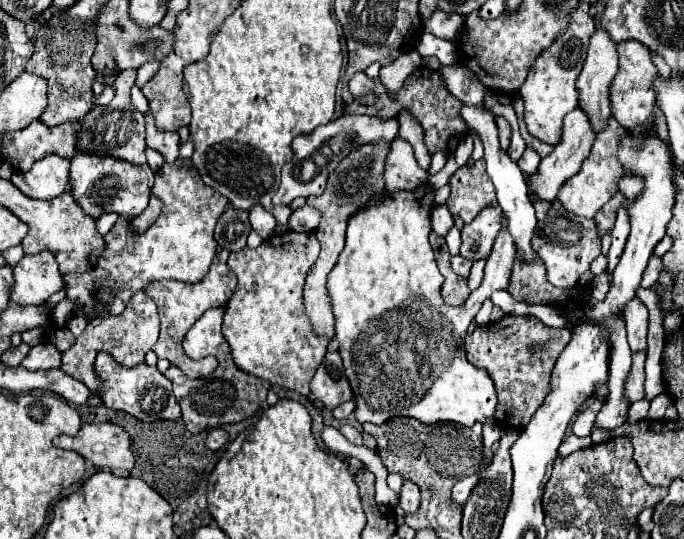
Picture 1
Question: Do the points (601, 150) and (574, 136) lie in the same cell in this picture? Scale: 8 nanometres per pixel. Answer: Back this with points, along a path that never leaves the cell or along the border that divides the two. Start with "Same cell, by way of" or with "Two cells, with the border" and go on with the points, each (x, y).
Two cells, with the border (556, 199), (561, 186), (581, 169), (583, 160), (590, 154), (596, 135)

